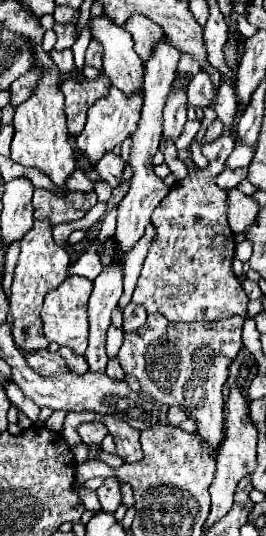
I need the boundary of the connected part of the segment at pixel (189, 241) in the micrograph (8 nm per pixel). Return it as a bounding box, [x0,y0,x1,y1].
[131,76,249,322]

